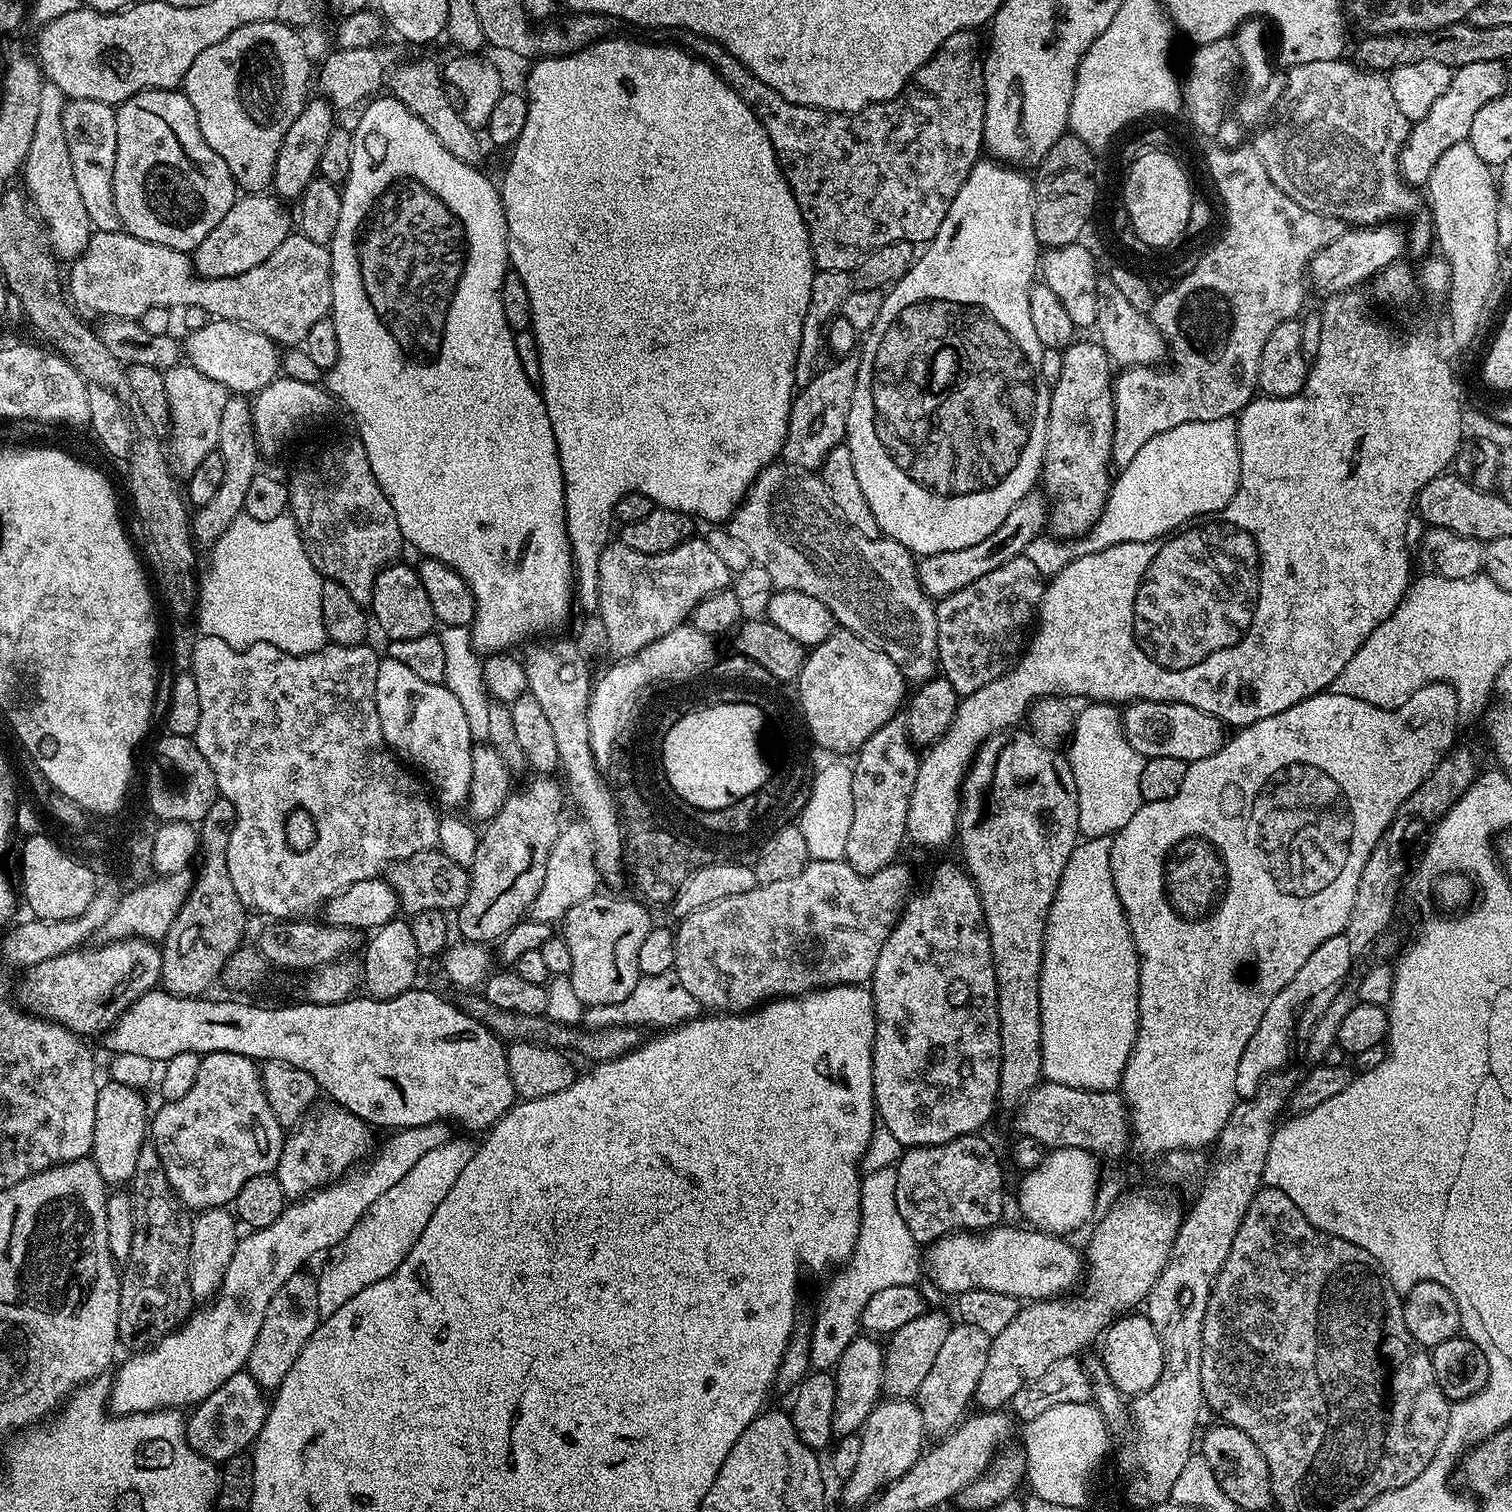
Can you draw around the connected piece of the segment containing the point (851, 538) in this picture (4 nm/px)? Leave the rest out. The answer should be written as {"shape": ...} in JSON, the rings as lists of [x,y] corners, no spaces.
{"shape":[[[787,462],[769,464],[756,476],[756,481],[748,488],[747,496],[736,507],[736,511],[732,513],[726,527],[730,534],[734,534],[738,538],[738,542],[742,542],[742,546],[746,546],[746,550],[752,555],[752,563],[760,564],[767,570],[772,579],[773,589],[798,590],[802,594],[810,594],[810,598],[818,598],[818,602],[822,602],[822,606],[826,606],[830,610],[830,614],[843,631],[853,632],[858,638],[862,638],[867,644],[882,650],[882,654],[890,657],[898,666],[898,670],[904,676],[905,681],[912,682],[912,680],[916,680],[915,682],[923,682],[937,675],[940,659],[938,658],[936,604],[933,597],[924,593],[923,588],[920,587],[917,557],[909,552],[906,546],[902,546],[893,540],[887,538],[875,540],[874,538],[866,538],[866,534],[858,534],[858,530],[854,530],[854,526],[850,526],[844,521],[842,514],[836,509],[834,502],[826,494],[826,486],[822,486],[819,475],[815,471],[807,468],[798,468]]]}

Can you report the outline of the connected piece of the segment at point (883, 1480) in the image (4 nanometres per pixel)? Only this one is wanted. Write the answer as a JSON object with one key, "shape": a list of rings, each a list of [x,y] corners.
{"shape":[[[885,1399],[877,1403],[875,1410],[868,1415],[866,1422],[859,1429],[861,1454],[854,1472],[843,1481],[844,1500],[850,1507],[859,1509],[868,1504],[881,1490],[893,1484],[914,1462],[918,1462],[925,1451],[926,1433],[920,1407],[911,1399]]]}

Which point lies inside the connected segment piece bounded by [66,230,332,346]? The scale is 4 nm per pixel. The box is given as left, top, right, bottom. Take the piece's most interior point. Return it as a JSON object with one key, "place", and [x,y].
{"place":[118,276]}

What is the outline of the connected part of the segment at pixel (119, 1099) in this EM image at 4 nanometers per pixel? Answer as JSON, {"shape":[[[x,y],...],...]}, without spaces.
{"shape":[[[111,1082],[101,1083],[96,1089],[98,1102],[94,1106],[94,1142],[90,1159],[98,1166],[98,1174],[102,1174],[105,1185],[124,1186],[131,1181],[134,1165],[138,1162],[138,1150],[150,1136],[150,1108],[144,1105],[144,1100],[137,1089]]]}

